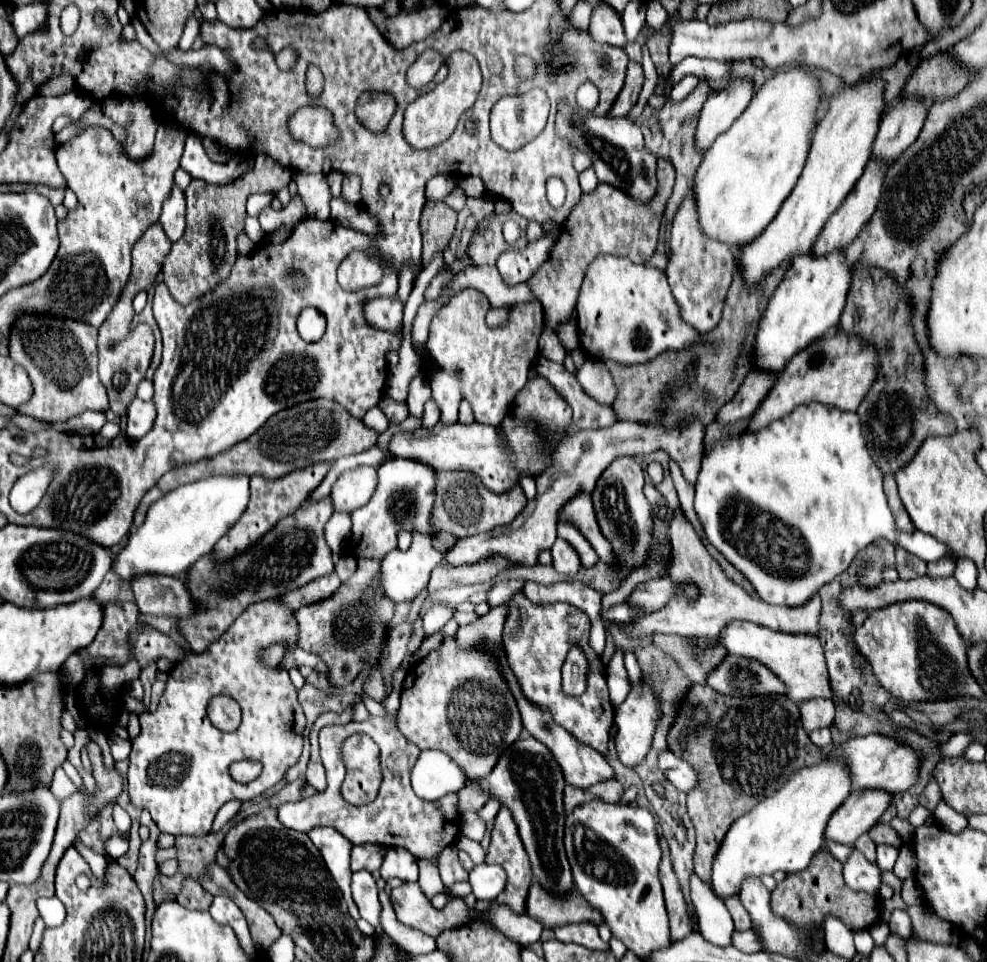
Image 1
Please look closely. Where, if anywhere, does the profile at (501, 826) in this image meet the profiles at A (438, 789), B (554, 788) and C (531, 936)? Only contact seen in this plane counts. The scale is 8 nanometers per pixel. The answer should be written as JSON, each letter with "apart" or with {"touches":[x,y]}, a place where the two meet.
{"A":"apart","B":{"touches":[521,839]},"C":{"touches":[509,910]}}

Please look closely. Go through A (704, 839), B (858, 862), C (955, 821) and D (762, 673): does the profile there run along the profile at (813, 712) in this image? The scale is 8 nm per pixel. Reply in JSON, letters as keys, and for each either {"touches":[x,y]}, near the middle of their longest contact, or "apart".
{"A":{"touches":[801,722]},"B":"apart","C":"apart","D":"apart"}

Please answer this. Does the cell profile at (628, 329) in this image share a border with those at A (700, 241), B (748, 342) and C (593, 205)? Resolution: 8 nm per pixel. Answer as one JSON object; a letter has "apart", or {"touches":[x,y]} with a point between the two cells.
{"A":{"touches":[679,306]},"B":{"touches":[655,356]},"C":{"touches":[592,263]}}

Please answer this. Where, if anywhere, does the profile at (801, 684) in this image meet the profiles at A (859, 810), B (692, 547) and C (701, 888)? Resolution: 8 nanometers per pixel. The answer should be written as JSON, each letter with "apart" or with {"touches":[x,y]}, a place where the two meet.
{"A":"apart","B":{"touches":[767,628]},"C":"apart"}

